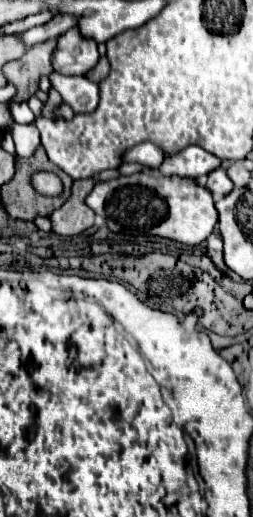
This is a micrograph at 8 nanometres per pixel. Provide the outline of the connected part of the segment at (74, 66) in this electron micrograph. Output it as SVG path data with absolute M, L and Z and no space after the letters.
M70 28L62 36L58 36L54 56L52 56L52 68L54 72L66 74L66 76L82 76L88 74L98 62L98 50L96 42L82 38L78 28Z

